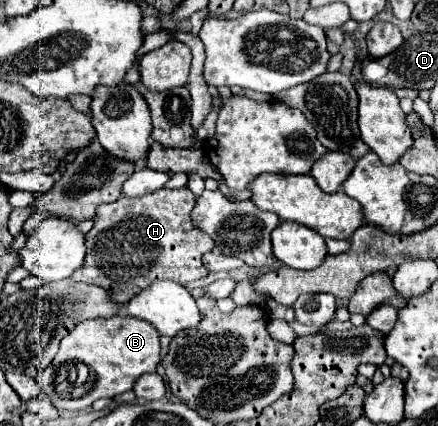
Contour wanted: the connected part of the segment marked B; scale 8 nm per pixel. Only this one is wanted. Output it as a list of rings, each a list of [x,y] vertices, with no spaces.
[[[132,316],[96,318],[78,324],[66,338],[62,338],[56,358],[36,380],[58,410],[84,410],[98,398],[114,398],[132,390],[134,380],[146,372],[156,372],[158,362],[158,330],[150,322]]]

